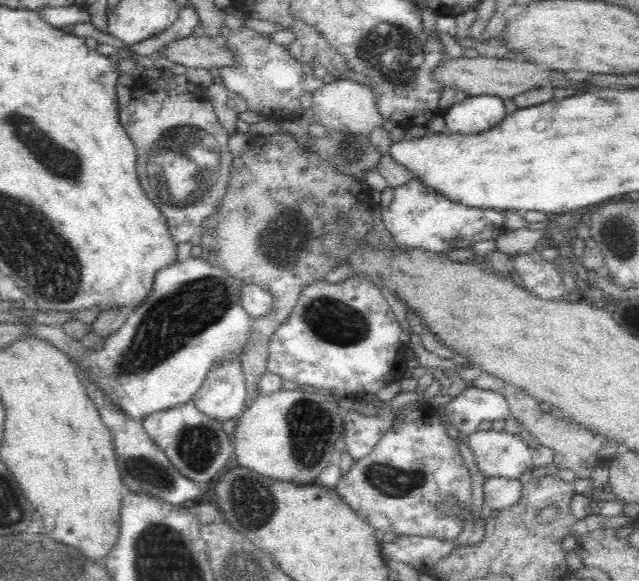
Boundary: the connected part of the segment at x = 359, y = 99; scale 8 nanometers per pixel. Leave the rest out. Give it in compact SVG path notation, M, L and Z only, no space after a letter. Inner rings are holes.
M327 79L319 89L313 91L313 113L319 125L325 125L327 131L349 131L349 133L367 133L377 125L383 127L383 115L375 107L375 99L369 87L347 81L347 79Z

